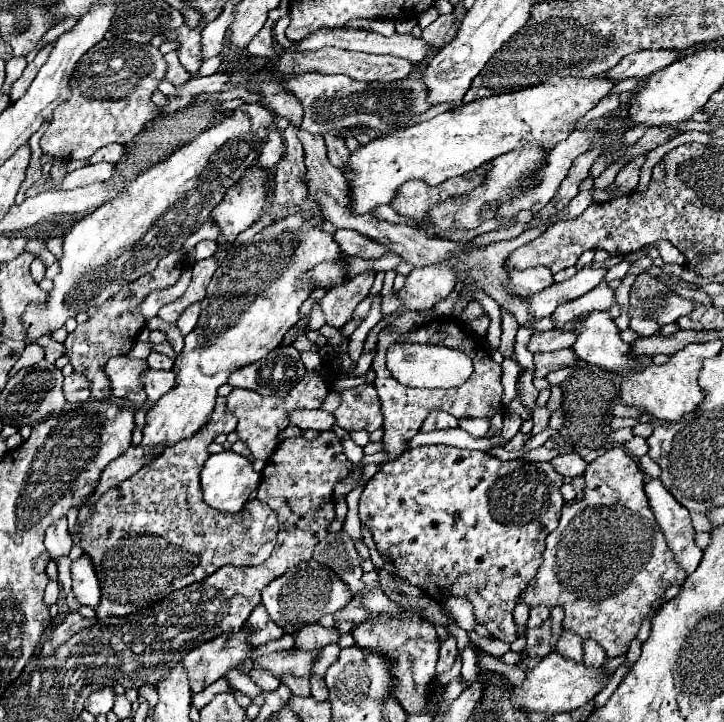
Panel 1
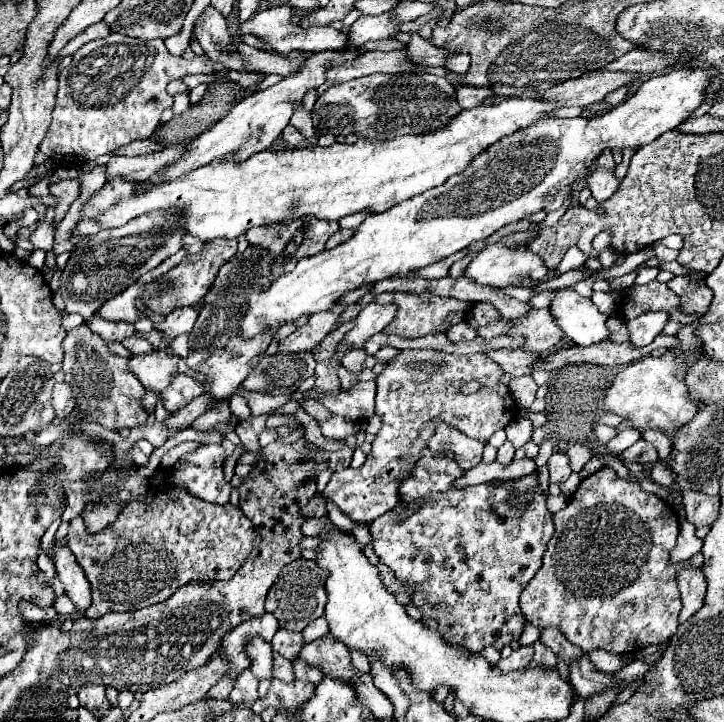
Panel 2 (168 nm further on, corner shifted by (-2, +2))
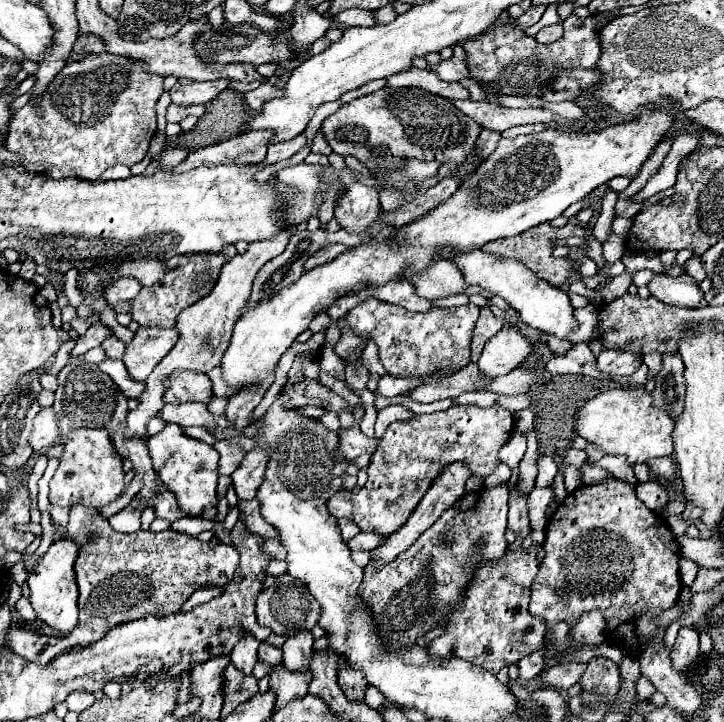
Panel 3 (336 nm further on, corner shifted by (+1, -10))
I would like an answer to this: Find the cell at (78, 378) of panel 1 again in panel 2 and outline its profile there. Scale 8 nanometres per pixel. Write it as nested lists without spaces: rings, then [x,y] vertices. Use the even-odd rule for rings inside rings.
[[[58,382],[52,388],[52,406],[56,412],[56,418],[68,418],[74,410],[74,398],[72,398],[72,388],[66,382]]]

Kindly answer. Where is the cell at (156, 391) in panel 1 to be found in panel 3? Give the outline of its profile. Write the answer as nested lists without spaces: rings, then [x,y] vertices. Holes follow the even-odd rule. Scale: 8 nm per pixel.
[[[201,402],[187,404],[165,404],[161,410],[163,420],[175,422],[179,426],[205,426],[205,428],[229,428],[225,414],[211,414]]]

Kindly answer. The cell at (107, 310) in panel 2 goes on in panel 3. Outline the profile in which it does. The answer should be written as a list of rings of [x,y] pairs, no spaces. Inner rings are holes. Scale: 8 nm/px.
[[[97,320],[95,324],[91,324],[91,328],[83,336],[77,338],[77,344],[75,344],[75,348],[73,348],[71,354],[75,354],[75,356],[85,354],[87,350],[91,350],[95,346],[101,346],[109,336],[111,336],[109,326],[105,326],[101,320]]]

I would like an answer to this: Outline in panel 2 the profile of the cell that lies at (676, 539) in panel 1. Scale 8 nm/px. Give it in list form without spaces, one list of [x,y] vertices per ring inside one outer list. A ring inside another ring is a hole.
[[[684,566],[678,574],[678,584],[680,584],[680,594],[682,594],[682,610],[680,610],[680,624],[688,618],[692,618],[700,608],[704,600],[704,588],[706,580],[700,570],[692,570]]]

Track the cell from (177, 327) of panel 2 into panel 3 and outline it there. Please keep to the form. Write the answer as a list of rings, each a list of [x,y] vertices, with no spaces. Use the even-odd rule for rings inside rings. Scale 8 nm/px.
[[[147,326],[139,328],[135,332],[133,342],[127,346],[127,352],[123,356],[123,362],[131,374],[133,380],[143,382],[153,368],[169,354],[173,344],[177,344],[179,332],[177,328],[157,328]]]

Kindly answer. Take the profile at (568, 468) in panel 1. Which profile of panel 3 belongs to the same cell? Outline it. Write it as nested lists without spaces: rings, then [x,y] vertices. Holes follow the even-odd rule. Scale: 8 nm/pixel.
[[[553,486],[535,488],[529,496],[529,520],[535,526],[535,542],[541,544],[545,538],[545,526],[547,526],[547,508],[555,500]]]

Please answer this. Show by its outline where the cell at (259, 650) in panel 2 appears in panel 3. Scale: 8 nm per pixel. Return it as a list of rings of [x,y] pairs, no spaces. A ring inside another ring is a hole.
[[[249,634],[241,636],[241,640],[235,644],[231,652],[231,662],[235,664],[235,668],[239,668],[249,676],[253,672],[253,666],[259,662],[257,648],[259,648],[259,642],[255,640],[255,636],[249,636]]]

